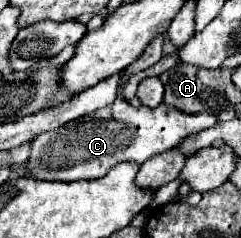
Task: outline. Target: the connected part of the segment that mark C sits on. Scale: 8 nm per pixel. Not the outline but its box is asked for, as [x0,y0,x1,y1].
[27,36,217,182]

